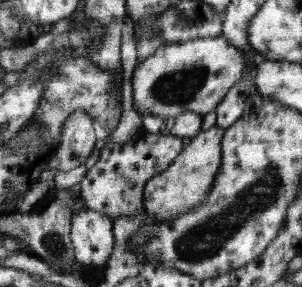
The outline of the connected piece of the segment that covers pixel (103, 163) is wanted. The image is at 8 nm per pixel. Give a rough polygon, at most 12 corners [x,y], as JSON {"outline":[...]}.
{"outline":[[140,127],[108,141],[80,181],[88,209],[145,213],[145,185],[183,150]]}

